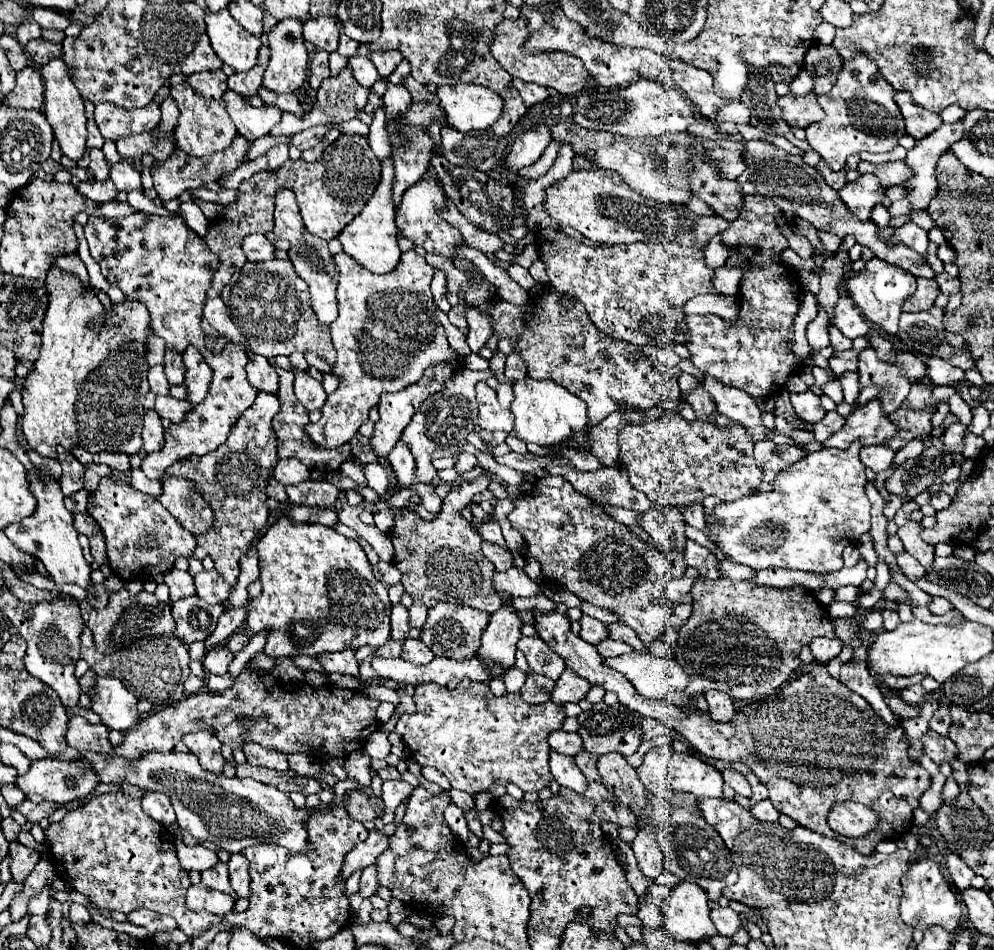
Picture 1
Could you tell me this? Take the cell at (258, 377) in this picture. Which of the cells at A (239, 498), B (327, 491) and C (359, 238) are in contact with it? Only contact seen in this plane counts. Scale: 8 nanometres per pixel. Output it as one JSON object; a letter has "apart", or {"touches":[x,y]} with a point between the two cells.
{"A":{"touches":[268,392]},"B":"apart","C":"apart"}

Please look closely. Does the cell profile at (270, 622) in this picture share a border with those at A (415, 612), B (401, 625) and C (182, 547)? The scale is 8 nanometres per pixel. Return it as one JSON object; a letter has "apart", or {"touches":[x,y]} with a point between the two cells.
{"A":"apart","B":{"touches":[389,621]},"C":"apart"}

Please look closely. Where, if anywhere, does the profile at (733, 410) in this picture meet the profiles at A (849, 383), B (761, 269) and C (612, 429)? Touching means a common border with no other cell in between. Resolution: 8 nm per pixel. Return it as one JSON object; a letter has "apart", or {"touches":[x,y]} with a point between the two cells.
{"A":"apart","B":{"touches":[730,385]},"C":"apart"}

